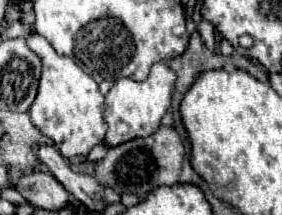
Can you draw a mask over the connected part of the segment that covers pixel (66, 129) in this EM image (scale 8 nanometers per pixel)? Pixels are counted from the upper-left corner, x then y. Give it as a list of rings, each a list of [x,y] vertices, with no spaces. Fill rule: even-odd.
[[[31,32],[27,36],[27,44],[33,52],[37,52],[37,56],[41,56],[43,64],[37,100],[29,110],[33,124],[55,142],[61,156],[71,158],[79,154],[89,154],[89,150],[97,142],[103,142],[107,132],[107,124],[103,120],[101,110],[105,98],[99,92],[97,82],[89,74],[85,74],[73,60],[69,60],[67,56],[59,56],[43,36]]]

